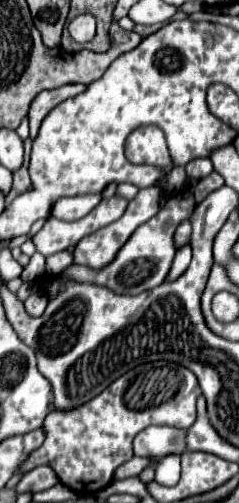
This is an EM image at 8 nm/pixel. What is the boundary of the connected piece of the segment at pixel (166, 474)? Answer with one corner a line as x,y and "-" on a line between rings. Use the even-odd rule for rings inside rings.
167,455
161,459
161,463
157,465
155,471
155,483
165,485
165,487
173,487
181,477
181,463
179,463
179,455

